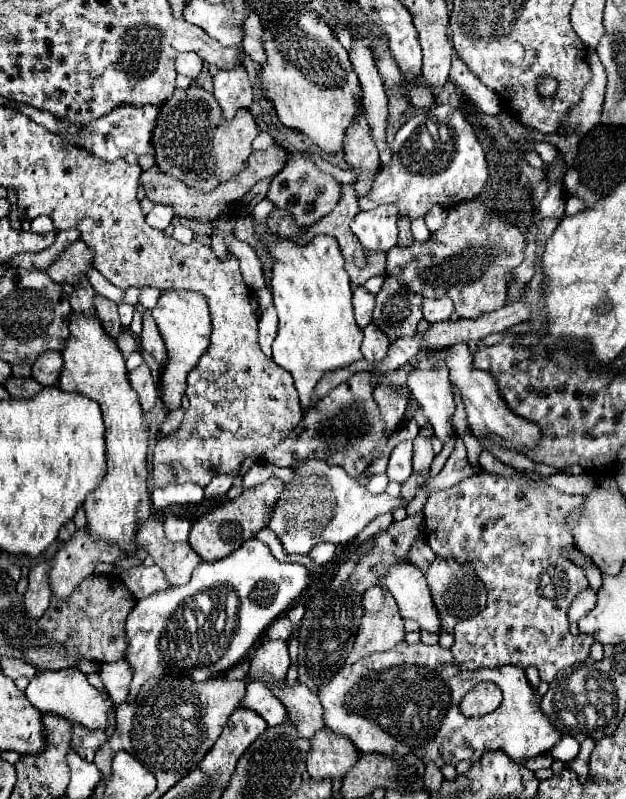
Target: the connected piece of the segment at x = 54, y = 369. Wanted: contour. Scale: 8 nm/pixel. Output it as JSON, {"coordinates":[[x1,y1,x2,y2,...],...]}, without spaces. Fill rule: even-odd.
{"coordinates":[[59,351,41,353,39,361,35,361,35,363,43,363,43,367,47,367,49,373,61,373,61,367,63,367,63,359,61,359]]}

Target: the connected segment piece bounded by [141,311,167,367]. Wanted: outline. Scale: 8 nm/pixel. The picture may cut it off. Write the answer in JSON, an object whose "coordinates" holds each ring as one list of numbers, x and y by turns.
{"coordinates":[[151,311,143,313,143,331,141,331,141,345,143,345,143,351,149,353,155,363,159,367,163,367,165,359,167,359,167,349,163,345,163,339,161,339,161,333,151,317]]}

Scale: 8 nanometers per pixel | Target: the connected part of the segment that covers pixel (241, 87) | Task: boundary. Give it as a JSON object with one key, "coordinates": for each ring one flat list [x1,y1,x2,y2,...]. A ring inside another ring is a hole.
{"coordinates":[[243,65,233,69,219,69,213,77,213,95,223,109,225,119,233,119,237,109,249,107,253,101,253,87]]}

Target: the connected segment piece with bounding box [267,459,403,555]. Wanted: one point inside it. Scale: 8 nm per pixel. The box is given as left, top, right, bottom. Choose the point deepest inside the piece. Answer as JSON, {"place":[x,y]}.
{"place":[321,504]}

